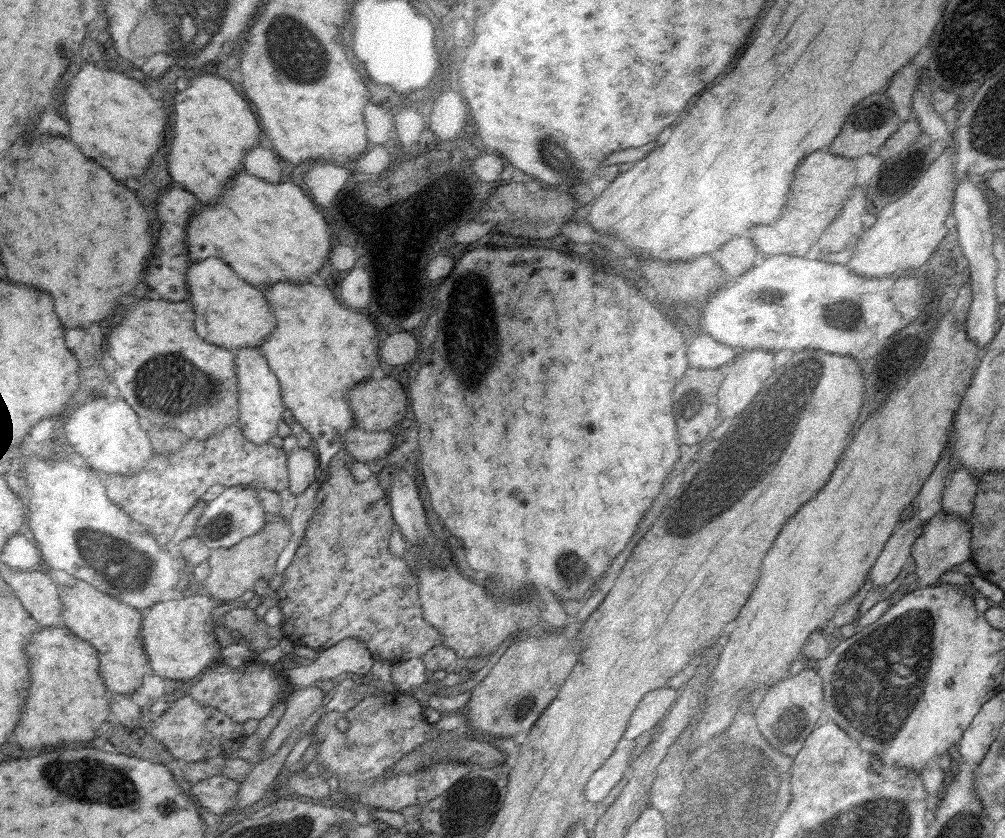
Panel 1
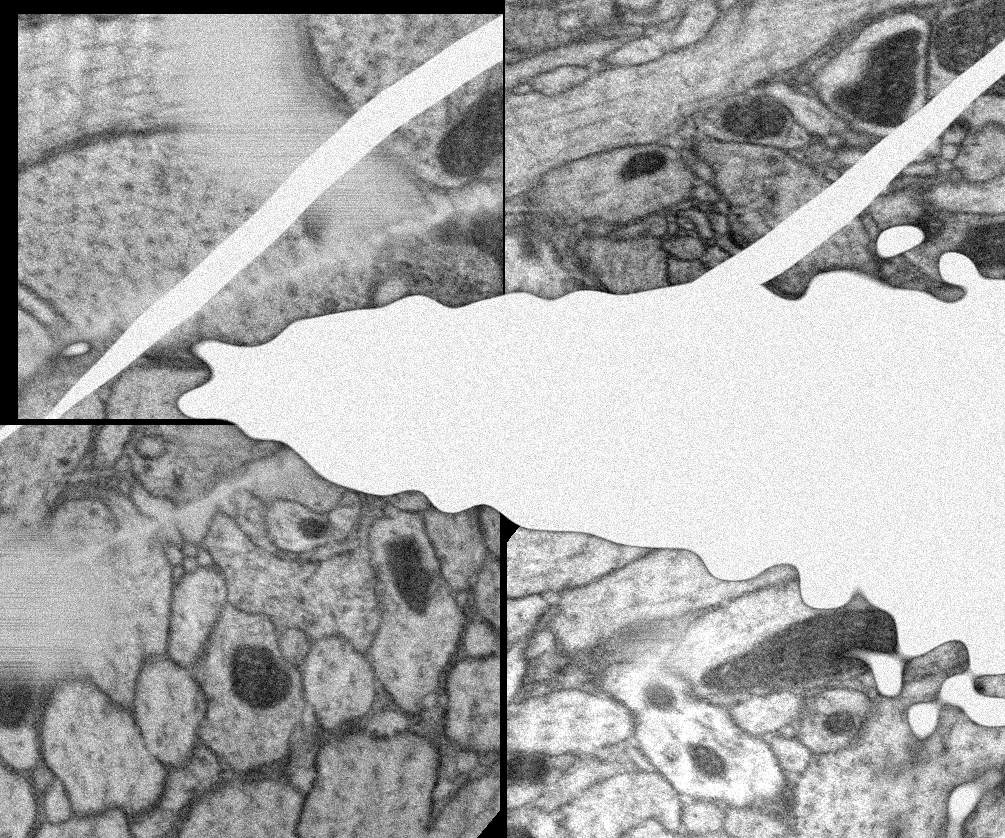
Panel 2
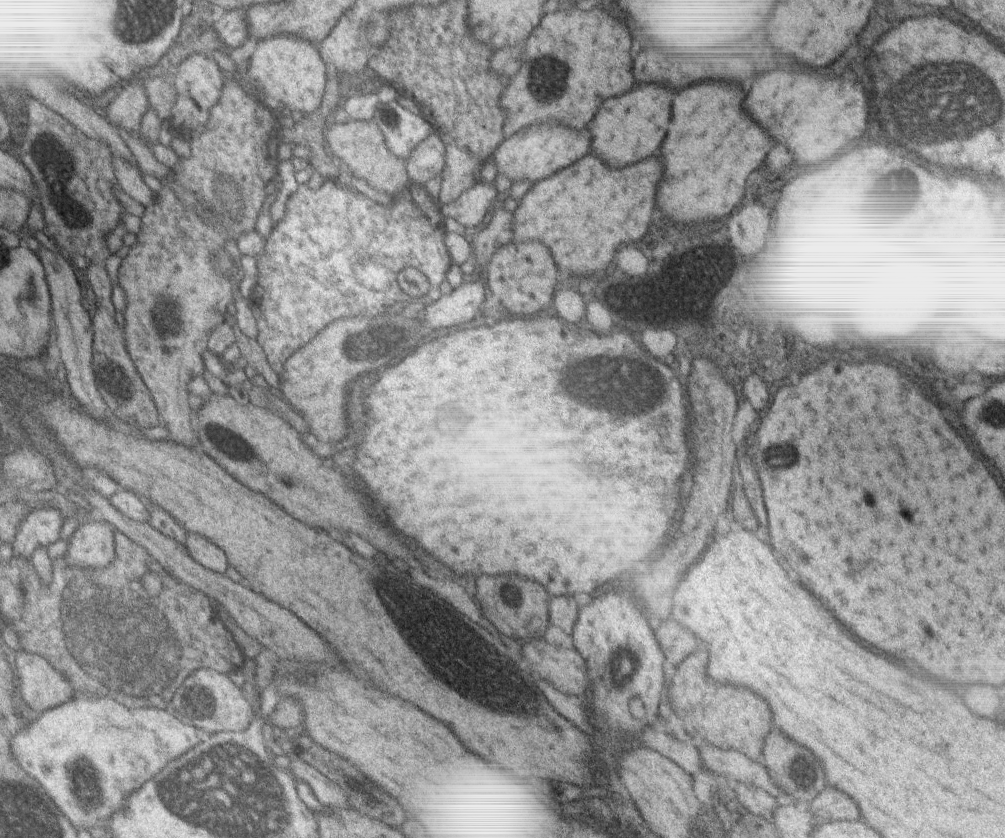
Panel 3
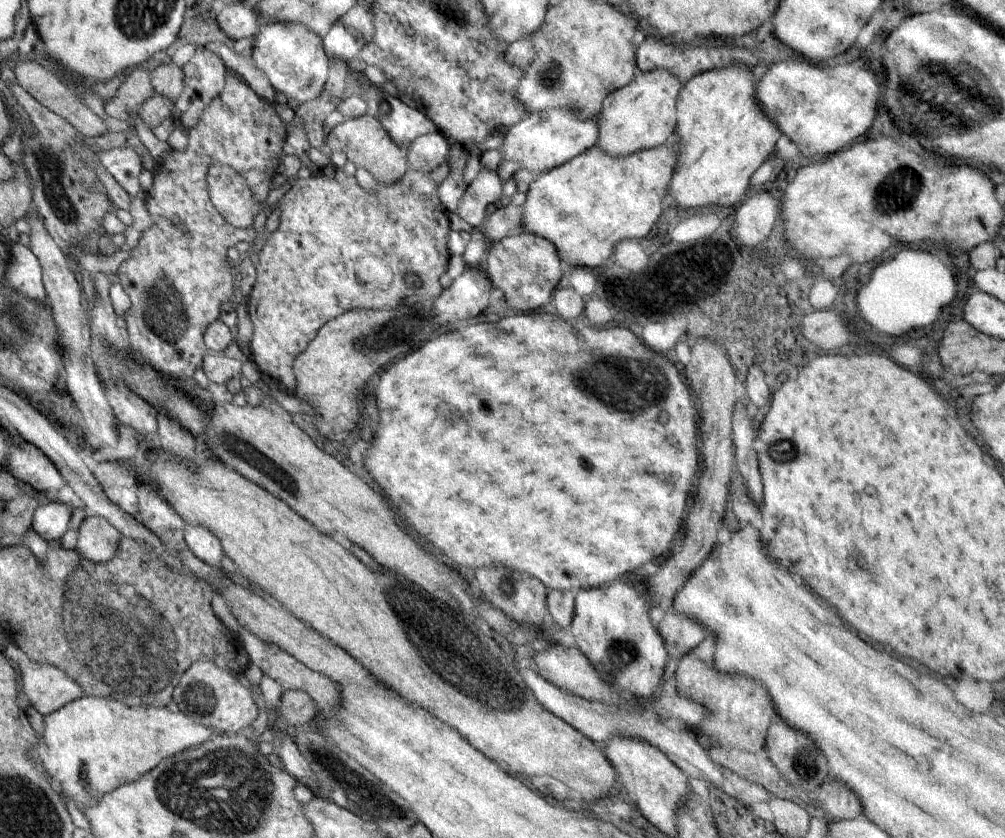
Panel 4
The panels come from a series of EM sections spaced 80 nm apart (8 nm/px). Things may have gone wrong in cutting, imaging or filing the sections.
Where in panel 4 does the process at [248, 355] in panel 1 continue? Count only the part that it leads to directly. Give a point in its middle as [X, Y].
[545, 140]

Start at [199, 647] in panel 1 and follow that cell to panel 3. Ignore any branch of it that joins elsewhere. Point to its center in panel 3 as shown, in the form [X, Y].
[287, 73]

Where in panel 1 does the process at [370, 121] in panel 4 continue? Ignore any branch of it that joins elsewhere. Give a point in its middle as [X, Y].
[233, 569]

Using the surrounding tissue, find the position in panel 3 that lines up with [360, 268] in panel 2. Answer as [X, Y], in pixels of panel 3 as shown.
[809, 399]

